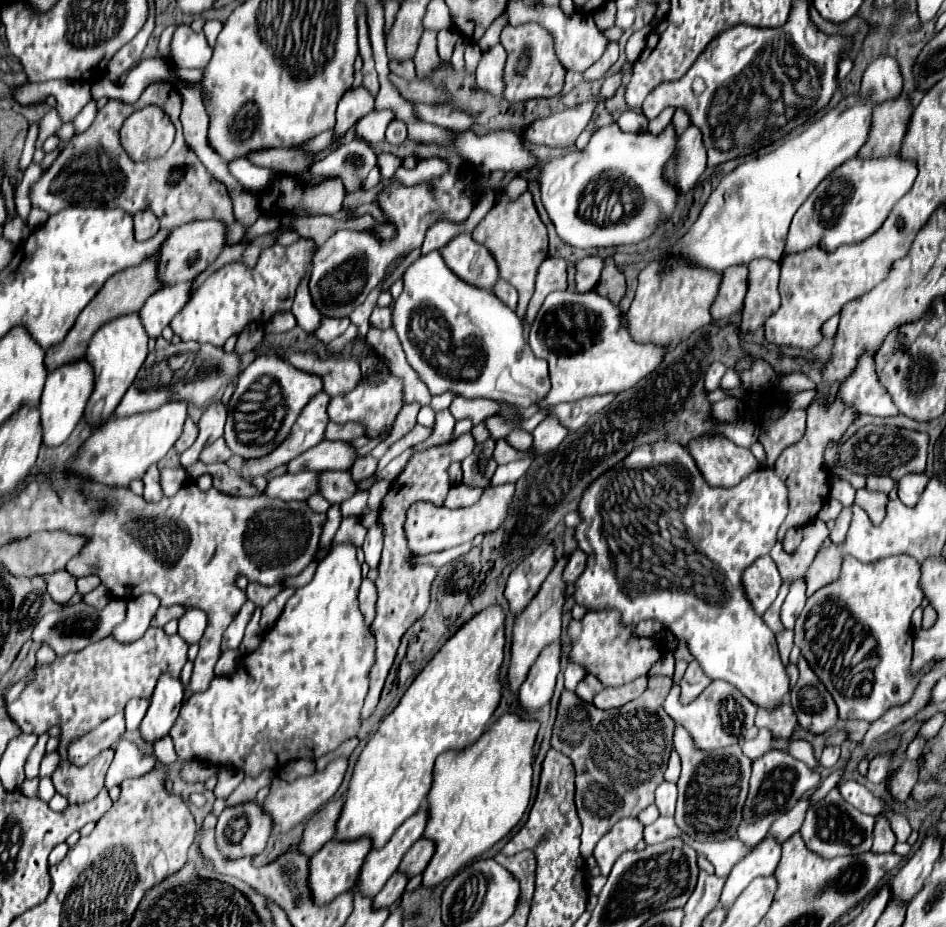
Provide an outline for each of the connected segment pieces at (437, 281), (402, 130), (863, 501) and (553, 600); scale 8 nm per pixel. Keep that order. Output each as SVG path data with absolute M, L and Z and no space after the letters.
M432 251L432 253L426 253L422 257L418 257L402 275L402 281L404 281L404 291L402 295L394 301L394 329L400 337L400 343L402 343L402 349L406 353L406 359L410 363L410 367L420 375L420 379L428 385L430 393L432 395L440 395L440 393L446 393L446 391L454 391L466 399L476 399L476 397L484 397L484 399L496 399L496 401L506 401L506 403L514 403L518 407L530 407L532 403L540 403L546 393L550 391L550 371L548 371L548 365L546 361L534 357L530 345L526 343L526 337L524 337L524 331L522 331L522 319L510 311L502 301L498 301L498 297L494 297L492 291L482 291L482 289L474 289L474 285L466 285L466 281L462 281L460 277L454 277L454 273L450 273L450 267L442 261L442 255L440 251Z
M398 119L390 121L390 125L388 125L388 129L386 129L386 141L398 145L398 143L402 143L402 141L405 141L407 138L407 126L404 125L402 121L398 121Z
M858 489L854 505L860 505L868 513L868 517L870 517L870 521L874 525L880 525L880 521L882 521L882 497L888 497L888 495L886 493L870 493L866 489Z
M566 557L560 559L554 569L550 571L548 579L542 583L538 595L530 601L530 605L524 609L522 615L516 617L514 631L512 631L512 649L510 649L510 665L508 665L508 689L512 693L518 693L520 685L524 683L530 667L538 659L538 653L554 641L560 639L560 619L562 619L562 605L564 605L564 581L562 581L562 569L566 565Z

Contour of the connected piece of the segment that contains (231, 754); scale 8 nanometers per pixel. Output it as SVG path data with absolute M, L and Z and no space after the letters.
M350 543L336 545L318 563L314 579L308 585L296 589L296 593L288 599L288 603L286 603L282 615L278 617L278 621L272 625L272 629L268 629L262 635L260 645L252 653L248 653L240 659L236 671L232 675L226 675L226 677L214 677L214 681L210 681L210 689L206 689L202 693L194 693L194 697L190 697L188 701L182 703L180 715L174 723L174 727L170 729L170 737L174 739L174 749L176 749L178 757L184 759L184 761L190 761L190 759L196 757L196 759L212 763L212 765L236 767L246 777L258 777L262 771L280 771L284 765L288 765L290 761L296 761L296 759L316 761L322 755L336 751L344 741L356 737L360 727L362 727L362 705L364 705L364 697L366 697L368 687L370 687L370 669L374 665L374 649L376 649L374 633L372 633L370 625L364 623L364 615L360 613L360 607L358 607L360 583L362 583L362 577L360 577L360 563L356 561L356 547L350 545Z

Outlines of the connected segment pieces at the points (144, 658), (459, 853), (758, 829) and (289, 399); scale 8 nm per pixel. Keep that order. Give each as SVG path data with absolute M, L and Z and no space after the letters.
M150 627L134 643L118 643L116 639L106 637L82 651L56 657L50 665L36 665L38 673L34 681L8 705L8 713L24 733L42 735L52 725L58 725L62 729L58 753L62 759L68 759L68 745L74 739L80 739L108 717L120 713L132 697L150 699L162 673L180 677L182 667L188 661L186 653L188 643L182 641L180 635L166 635L162 627Z
M502 715L470 749L458 753L442 753L434 765L434 785L426 795L428 803L428 825L424 829L424 839L434 841L434 855L422 873L424 887L436 887L444 879L456 875L460 867L474 857L480 857L492 849L518 821L522 819L532 791L532 745L538 733L536 721L524 721L518 715Z
M770 749L766 755L758 757L752 765L750 795L744 805L744 819L742 819L742 825L738 825L736 837L740 841L744 841L746 845L756 845L758 841L762 841L766 837L770 825L780 815L790 811L804 793L816 789L818 783L820 783L820 775L814 773L804 761L792 757L786 751Z
M258 355L242 371L236 391L228 403L228 421L224 429L226 445L232 453L246 459L264 457L286 439L286 433L290 433L298 413L306 407L306 401L310 401L310 397L318 395L322 389L322 377L300 371L278 355Z

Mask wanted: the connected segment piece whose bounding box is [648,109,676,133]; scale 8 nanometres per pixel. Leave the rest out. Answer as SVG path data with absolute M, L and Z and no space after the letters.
M666 109L666 111L662 111L654 121L650 121L648 131L650 131L650 133L660 133L660 131L662 131L670 121L672 121L674 111L676 111L676 109Z

